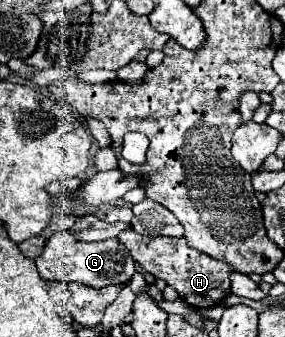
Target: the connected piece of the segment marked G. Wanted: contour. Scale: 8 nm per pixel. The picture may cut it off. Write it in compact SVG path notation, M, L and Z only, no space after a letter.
M58 232L46 242L42 254L36 258L36 268L38 274L48 282L78 282L90 288L130 282L136 272L134 260L130 258L126 246L122 246L116 238L102 242L78 242L70 232Z

